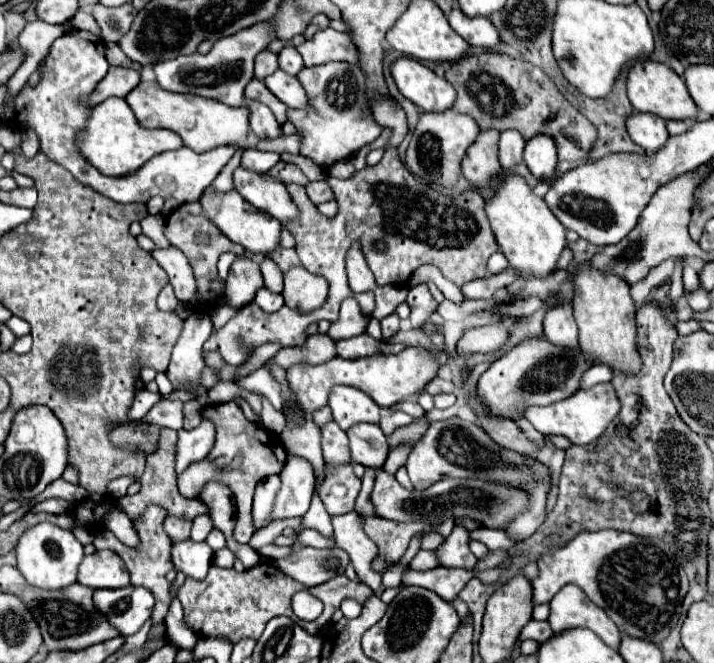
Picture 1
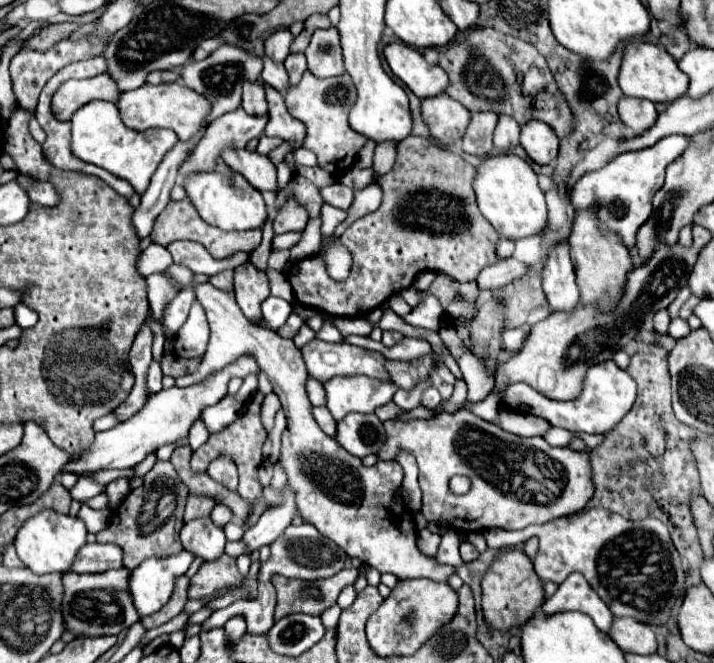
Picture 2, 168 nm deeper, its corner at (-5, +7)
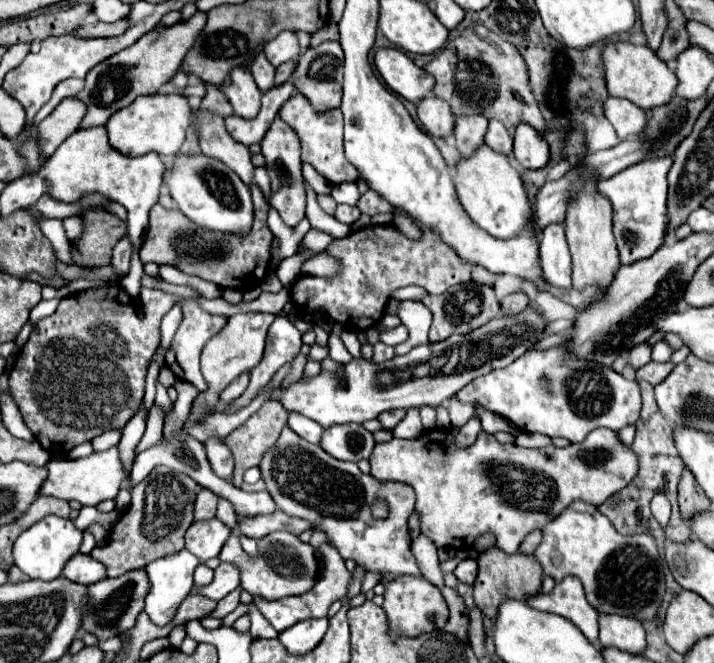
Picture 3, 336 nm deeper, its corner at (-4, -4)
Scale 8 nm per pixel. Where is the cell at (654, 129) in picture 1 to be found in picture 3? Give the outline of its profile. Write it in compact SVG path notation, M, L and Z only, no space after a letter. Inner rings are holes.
M607 98L605 100L605 116L613 124L617 136L621 140L629 140L633 136L641 136L647 126L645 112L633 102L623 98Z

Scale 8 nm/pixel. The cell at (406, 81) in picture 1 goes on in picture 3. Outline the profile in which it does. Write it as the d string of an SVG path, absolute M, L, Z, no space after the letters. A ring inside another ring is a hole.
M379 48L373 56L373 62L385 84L409 102L417 104L435 88L433 76L429 76L429 72L425 72L423 68L417 68L397 48Z

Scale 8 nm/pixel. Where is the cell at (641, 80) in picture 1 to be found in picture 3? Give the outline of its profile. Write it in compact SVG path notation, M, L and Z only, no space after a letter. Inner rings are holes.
M615 42L607 44L603 50L605 60L605 80L609 96L625 98L637 104L643 110L657 108L661 104L669 104L675 88L677 88L677 76L675 72L655 56L655 52L647 46L635 46L629 42Z

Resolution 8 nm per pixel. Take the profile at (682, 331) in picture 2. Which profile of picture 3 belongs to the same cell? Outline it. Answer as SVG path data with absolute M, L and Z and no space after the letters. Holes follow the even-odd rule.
M659 340L659 342L653 346L651 358L657 360L657 362L667 362L667 360L671 358L671 354L673 354L673 348L671 348L665 340Z

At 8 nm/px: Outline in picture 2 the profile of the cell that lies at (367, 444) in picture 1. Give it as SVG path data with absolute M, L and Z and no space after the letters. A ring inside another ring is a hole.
M350 413L336 425L336 441L352 455L378 453L386 441L382 421L374 413Z

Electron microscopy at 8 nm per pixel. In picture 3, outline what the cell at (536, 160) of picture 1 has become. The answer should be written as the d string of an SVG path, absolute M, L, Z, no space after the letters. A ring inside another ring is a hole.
M519 124L515 130L515 158L523 168L537 170L545 168L549 162L549 144L535 128L529 124Z

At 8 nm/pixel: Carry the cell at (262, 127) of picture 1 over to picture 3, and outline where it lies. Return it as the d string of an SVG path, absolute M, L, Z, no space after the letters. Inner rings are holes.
M245 68L233 70L229 80L223 84L223 90L229 96L229 102L233 104L233 110L237 116L241 116L241 118L257 116L257 112L261 108L263 92L257 88L249 70L245 70Z

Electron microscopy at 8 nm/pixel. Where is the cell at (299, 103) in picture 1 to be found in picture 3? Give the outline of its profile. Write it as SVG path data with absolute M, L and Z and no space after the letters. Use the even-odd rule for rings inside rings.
M257 54L251 66L251 74L259 86L261 92L267 92L275 86L275 68L269 64L269 60L265 58L265 54Z

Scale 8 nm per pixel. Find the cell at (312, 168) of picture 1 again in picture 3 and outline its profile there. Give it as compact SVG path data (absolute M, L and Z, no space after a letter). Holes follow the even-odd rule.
M303 164L303 178L315 192L331 192L331 184L311 164Z

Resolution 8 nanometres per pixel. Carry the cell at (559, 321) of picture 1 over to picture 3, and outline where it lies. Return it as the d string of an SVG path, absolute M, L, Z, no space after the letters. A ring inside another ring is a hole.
M549 224L543 230L539 256L541 256L543 280L555 288L569 290L571 288L571 254L569 254L561 224Z

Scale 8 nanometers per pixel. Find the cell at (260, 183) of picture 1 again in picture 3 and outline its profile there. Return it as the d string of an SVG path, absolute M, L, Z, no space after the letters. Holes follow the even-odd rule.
M199 116L201 124L193 126L199 136L201 152L209 158L221 160L225 166L229 166L247 186L253 184L253 172L255 166L251 162L249 148L243 144L237 144L229 132L225 132L223 120L219 116Z

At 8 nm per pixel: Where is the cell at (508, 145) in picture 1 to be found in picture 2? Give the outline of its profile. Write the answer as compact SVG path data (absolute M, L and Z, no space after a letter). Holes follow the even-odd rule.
M498 115L498 125L494 129L496 151L510 151L520 143L520 125L506 115Z

